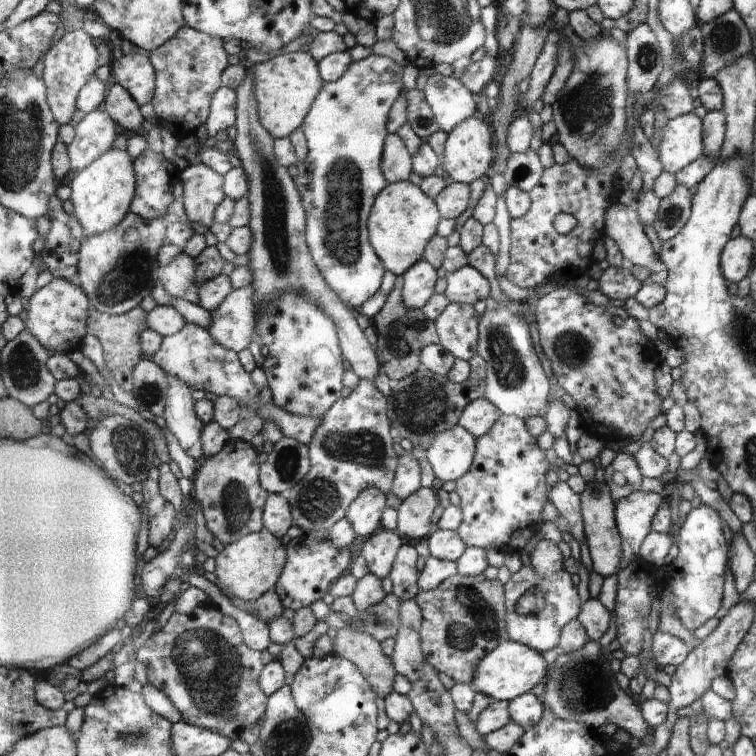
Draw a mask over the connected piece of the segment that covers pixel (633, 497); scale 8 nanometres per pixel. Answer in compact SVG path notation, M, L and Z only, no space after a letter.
M634 491L626 499L616 501L617 530L623 539L621 568L640 555L641 544L652 531L653 519L664 500L662 494Z

